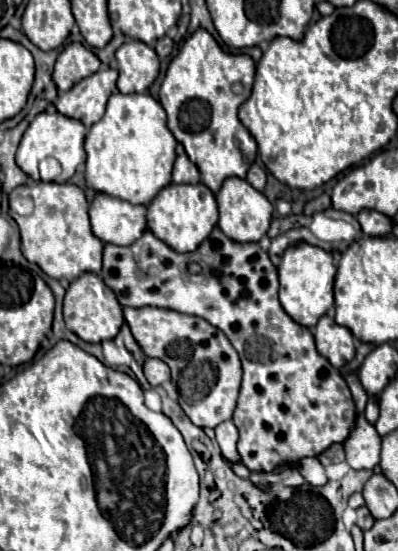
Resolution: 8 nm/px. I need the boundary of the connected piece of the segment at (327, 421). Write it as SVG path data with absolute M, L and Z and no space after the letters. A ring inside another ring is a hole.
M215 227L209 239L205 239L205 243L197 247L197 251L177 253L167 243L157 239L151 231L145 231L141 239L137 239L129 247L109 243L105 245L101 277L117 295L117 301L125 307L151 305L203 317L229 337L243 365L241 393L233 413L233 423L239 429L237 451L243 465L251 471L273 471L277 465L283 463L297 463L303 457L317 457L331 443L343 443L349 437L355 421L355 405L349 387L341 373L317 353L311 331L303 325L297 325L283 311L277 297L277 269L259 243L233 243L229 237L223 235L219 227ZM191 261L197 261L203 267L203 273L191 275L187 271L187 263ZM213 269L219 271L219 277L211 273Z

